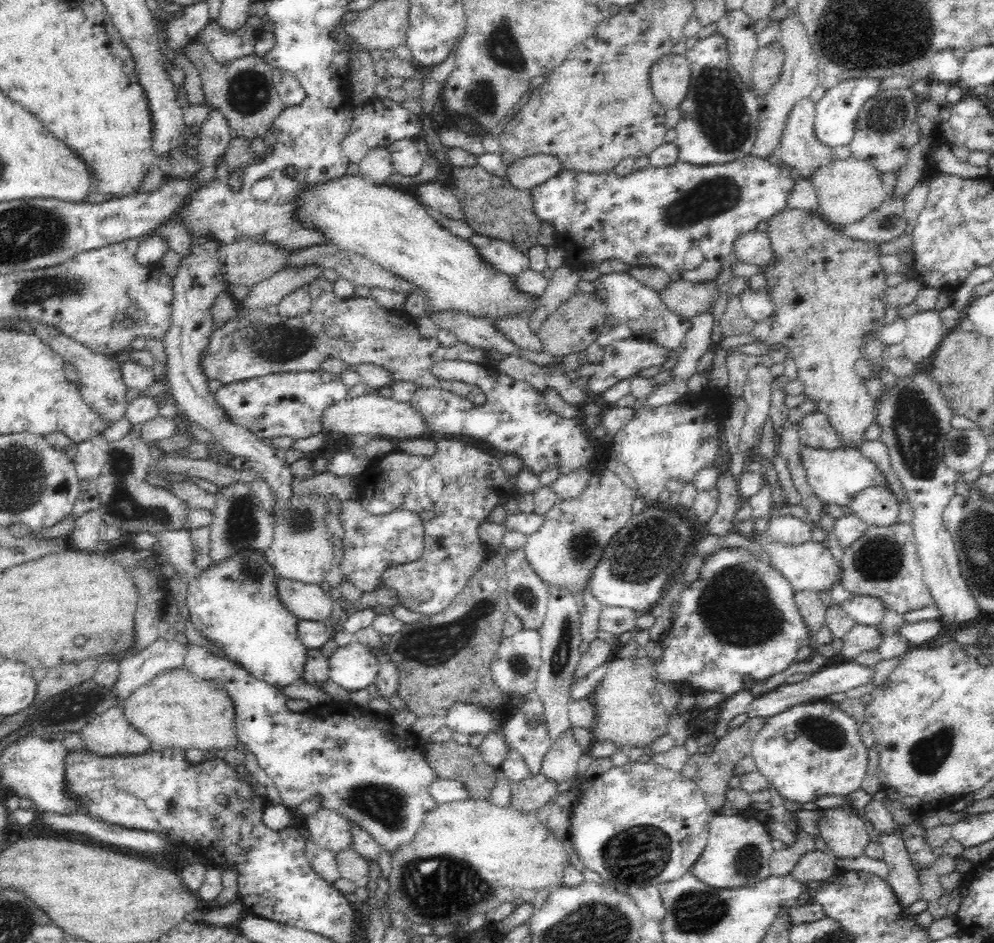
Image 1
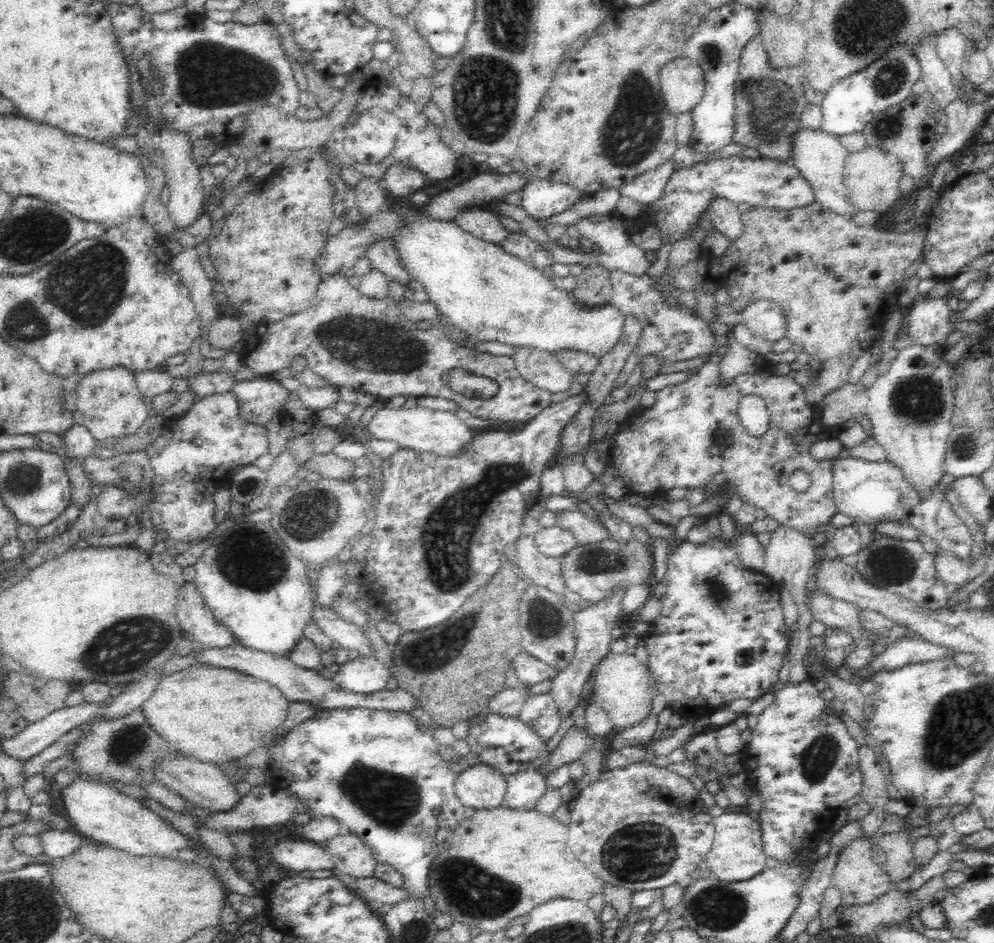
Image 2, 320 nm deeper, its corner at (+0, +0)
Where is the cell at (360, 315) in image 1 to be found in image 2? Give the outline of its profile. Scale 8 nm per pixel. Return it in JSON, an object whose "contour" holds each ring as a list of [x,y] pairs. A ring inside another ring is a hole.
{"contour":[[[336,272],[321,280],[315,304],[292,316],[286,316],[276,322],[260,322],[252,331],[247,332],[245,347],[242,353],[244,368],[257,372],[262,377],[270,377],[281,368],[286,368],[294,358],[304,358],[311,372],[321,376],[328,386],[334,388],[353,388],[372,396],[376,401],[387,402],[394,396],[406,396],[411,401],[417,397],[434,397],[455,402],[460,411],[482,420],[508,422],[518,427],[530,423],[536,416],[551,404],[552,393],[535,387],[529,380],[520,375],[515,361],[508,356],[494,356],[455,345],[445,334],[431,325],[418,325],[402,315],[399,302],[389,296],[382,300],[368,299],[350,280],[349,272]],[[459,368],[476,376],[486,376],[498,384],[498,392],[487,399],[468,397],[454,392],[444,381],[442,374],[446,370]]]}

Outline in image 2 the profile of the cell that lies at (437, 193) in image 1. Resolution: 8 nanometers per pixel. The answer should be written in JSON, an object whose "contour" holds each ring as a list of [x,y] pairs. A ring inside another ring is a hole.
{"contour":[[[489,207],[466,208],[456,214],[454,222],[467,233],[473,234],[478,238],[497,244],[500,246],[510,231],[504,228],[504,225],[498,221],[498,214]]]}

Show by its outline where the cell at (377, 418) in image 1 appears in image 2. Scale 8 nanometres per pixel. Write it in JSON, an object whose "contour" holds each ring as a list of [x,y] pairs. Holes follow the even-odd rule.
{"contour":[[[409,403],[401,408],[384,406],[360,430],[366,436],[376,440],[396,442],[401,449],[409,448],[418,452],[430,452],[438,456],[458,456],[466,450],[468,442],[476,436],[470,426],[461,422],[458,415],[452,412],[420,408]]]}

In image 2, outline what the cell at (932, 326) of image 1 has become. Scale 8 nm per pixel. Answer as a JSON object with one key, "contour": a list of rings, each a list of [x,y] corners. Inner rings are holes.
{"contour":[[[947,297],[916,300],[906,313],[904,328],[908,330],[908,336],[898,340],[897,346],[904,348],[918,344],[939,348],[939,344],[942,344],[953,327],[949,320],[950,314]]]}

